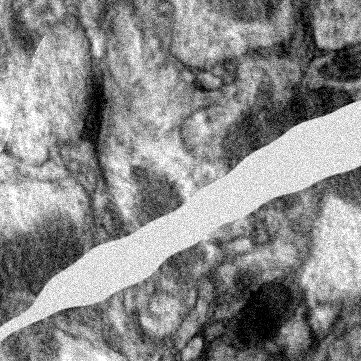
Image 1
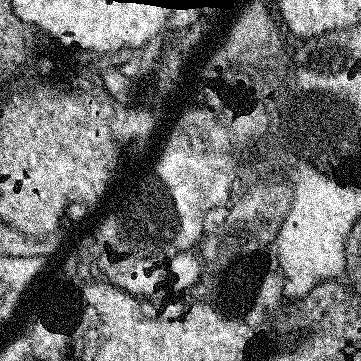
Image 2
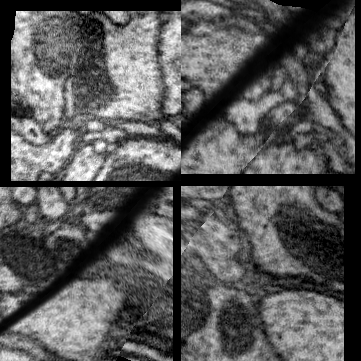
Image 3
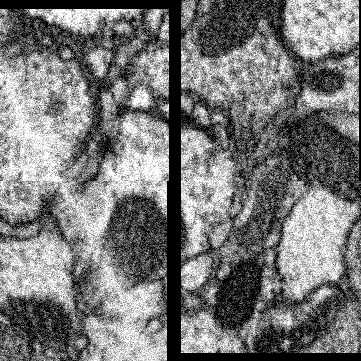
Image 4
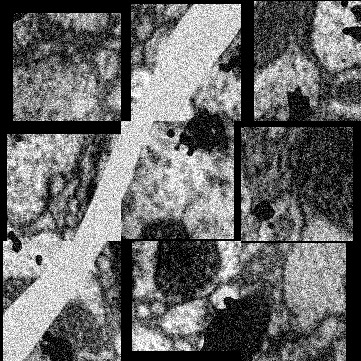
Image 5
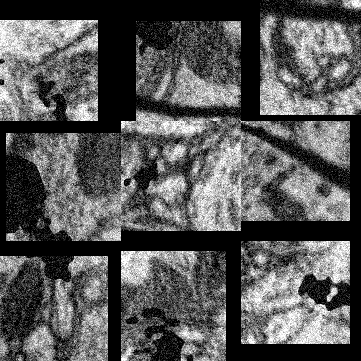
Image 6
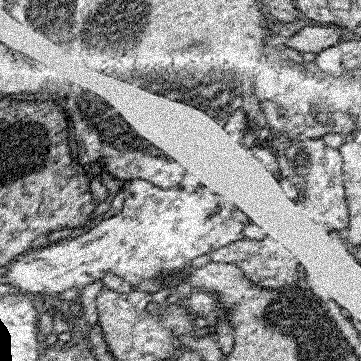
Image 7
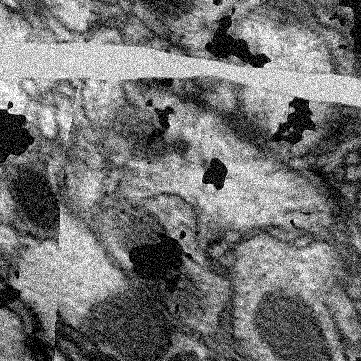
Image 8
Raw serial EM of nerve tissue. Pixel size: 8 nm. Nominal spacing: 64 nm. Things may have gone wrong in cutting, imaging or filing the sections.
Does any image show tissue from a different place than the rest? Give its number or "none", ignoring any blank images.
none

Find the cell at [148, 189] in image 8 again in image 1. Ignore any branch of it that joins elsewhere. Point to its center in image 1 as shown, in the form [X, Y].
[157, 193]

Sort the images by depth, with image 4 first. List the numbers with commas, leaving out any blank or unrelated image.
4, 5, 2, 3, 1, 8, 6, 7

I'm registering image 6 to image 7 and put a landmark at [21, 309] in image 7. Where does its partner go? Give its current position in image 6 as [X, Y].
[195, 123]

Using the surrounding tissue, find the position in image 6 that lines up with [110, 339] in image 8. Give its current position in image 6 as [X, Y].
[225, 63]

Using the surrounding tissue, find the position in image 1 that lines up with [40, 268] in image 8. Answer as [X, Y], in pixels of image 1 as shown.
[330, 276]

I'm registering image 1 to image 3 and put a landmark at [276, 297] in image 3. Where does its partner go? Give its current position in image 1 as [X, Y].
[317, 38]

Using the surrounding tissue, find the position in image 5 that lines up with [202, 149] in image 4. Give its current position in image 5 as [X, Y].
[216, 169]

